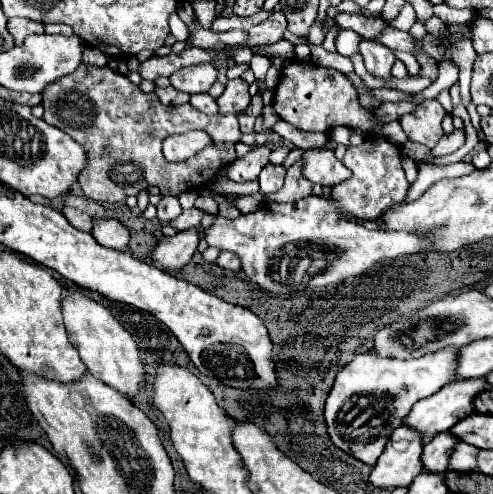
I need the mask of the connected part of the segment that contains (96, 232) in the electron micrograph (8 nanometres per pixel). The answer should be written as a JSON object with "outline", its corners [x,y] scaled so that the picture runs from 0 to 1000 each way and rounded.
{"outline":[[[189,441],[185,478],[205,498],[229,502],[229,506],[258,506],[258,494],[262,494],[262,466],[229,441]]]}

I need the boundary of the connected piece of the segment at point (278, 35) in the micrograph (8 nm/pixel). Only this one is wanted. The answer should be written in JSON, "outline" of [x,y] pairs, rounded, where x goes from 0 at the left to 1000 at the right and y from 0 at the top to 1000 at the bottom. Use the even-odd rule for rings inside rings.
{"outline":[[[554,24],[538,45],[525,53],[513,53],[505,61],[505,89],[509,93],[533,93],[533,89],[558,89],[574,77],[574,65],[582,57],[582,40],[574,24]]]}

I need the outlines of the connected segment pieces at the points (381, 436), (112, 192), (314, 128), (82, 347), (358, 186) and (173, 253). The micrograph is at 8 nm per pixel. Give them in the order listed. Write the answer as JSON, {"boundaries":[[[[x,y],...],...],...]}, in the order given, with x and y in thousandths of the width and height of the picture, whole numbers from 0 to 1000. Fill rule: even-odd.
{"boundaries":[[[[899,704],[895,713],[862,717],[838,729],[769,725],[761,713],[724,717],[696,749],[688,749],[675,785],[659,810],[659,858],[667,891],[675,891],[675,899],[688,911],[704,915],[720,931],[757,943],[789,891],[789,879],[813,862],[834,822],[854,806],[890,794],[903,777],[919,773],[923,741],[927,741],[923,704]],[[736,802],[777,810],[781,818],[736,822],[732,810]]],[[[164,130],[148,150],[124,154],[120,162],[112,162],[108,170],[99,170],[87,182],[87,243],[120,263],[128,263],[132,271],[140,271],[152,287],[160,287],[172,308],[176,308],[176,340],[160,352],[160,372],[172,389],[176,401],[193,405],[193,409],[249,409],[258,397],[278,397],[286,381],[302,381],[302,377],[318,377],[327,385],[327,393],[347,393],[359,397],[371,385],[396,385],[416,377],[452,332],[473,328],[479,318],[477,291],[489,275],[485,247],[481,235],[420,235],[412,227],[400,227],[387,211],[367,211],[367,215],[335,215],[323,206],[323,198],[306,186],[294,190],[286,186],[274,170],[262,166],[258,154],[229,146],[221,134],[197,138],[197,134],[181,134],[181,130]],[[383,263],[416,263],[424,267],[424,275],[432,279],[428,296],[416,296],[412,304],[404,304],[396,316],[371,324],[371,328],[339,328],[327,300],[331,300],[331,283],[347,271],[375,271]]],[[[586,121],[570,138],[570,154],[554,194],[554,219],[570,243],[623,267],[667,267],[680,255],[732,259],[748,267],[773,255],[773,247],[765,247],[748,223],[728,215],[724,182],[700,150],[675,138],[643,134],[635,126]]],[[[136,587],[128,603],[128,644],[140,692],[156,704],[164,729],[172,733],[176,749],[217,781],[245,794],[254,806],[270,810],[282,794],[282,781],[294,773],[294,737],[286,729],[282,700],[270,692],[266,676],[229,644],[229,636],[176,603],[172,595],[156,595],[152,587]]],[[[748,275],[732,296],[708,296],[696,332],[716,348],[716,356],[671,381],[671,401],[688,421],[724,445],[765,445],[797,413],[813,413],[826,397],[830,368],[813,340],[813,308],[801,291]]],[[[404,462],[359,470],[347,482],[331,482],[310,506],[310,526],[323,543],[363,547],[387,530],[404,494]]]]}

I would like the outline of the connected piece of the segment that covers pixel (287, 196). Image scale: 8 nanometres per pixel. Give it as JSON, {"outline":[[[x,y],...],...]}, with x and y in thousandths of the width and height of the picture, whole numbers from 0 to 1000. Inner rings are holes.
{"outline":[[[602,324],[582,344],[582,360],[578,360],[574,381],[562,385],[558,393],[538,397],[538,405],[546,405],[546,409],[598,409],[598,405],[611,405],[619,397],[631,397],[631,385],[635,385],[635,372],[615,360],[611,324]]]}

